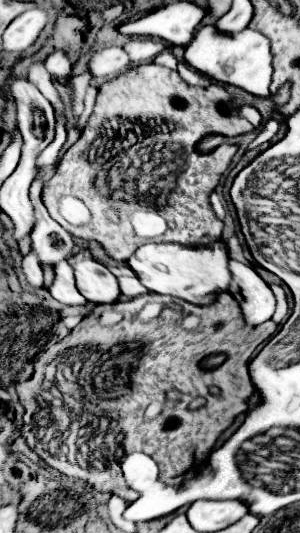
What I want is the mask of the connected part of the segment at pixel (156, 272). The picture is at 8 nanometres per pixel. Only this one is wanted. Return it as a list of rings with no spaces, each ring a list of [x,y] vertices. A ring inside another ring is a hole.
[[[148,243],[148,245],[142,245],[130,257],[128,263],[150,291],[160,295],[180,297],[196,305],[214,303],[218,293],[228,291],[228,285],[232,281],[232,275],[228,269],[228,255],[220,243],[212,243],[208,247],[204,245],[186,247],[180,243]]]

